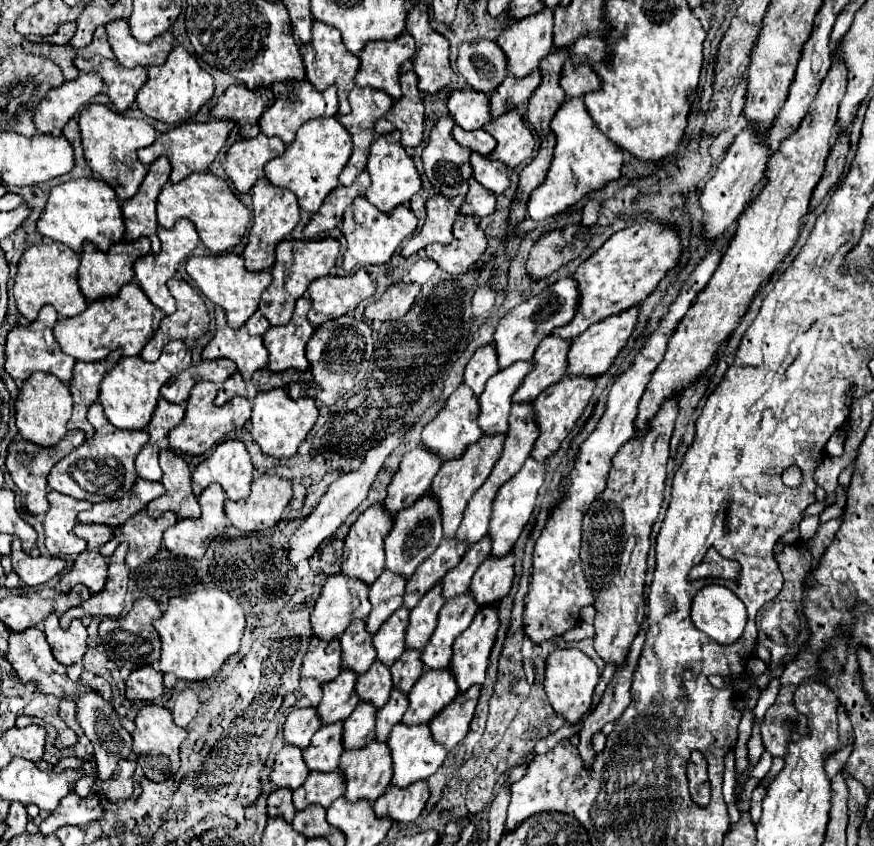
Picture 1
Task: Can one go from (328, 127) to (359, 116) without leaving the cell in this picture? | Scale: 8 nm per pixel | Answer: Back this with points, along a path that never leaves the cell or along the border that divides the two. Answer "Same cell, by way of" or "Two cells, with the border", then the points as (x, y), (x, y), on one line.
Two cells, with the border (336, 117), (343, 125), (343, 128), (349, 132), (353, 145), (351, 157), (345, 169), (339, 174), (340, 185)

